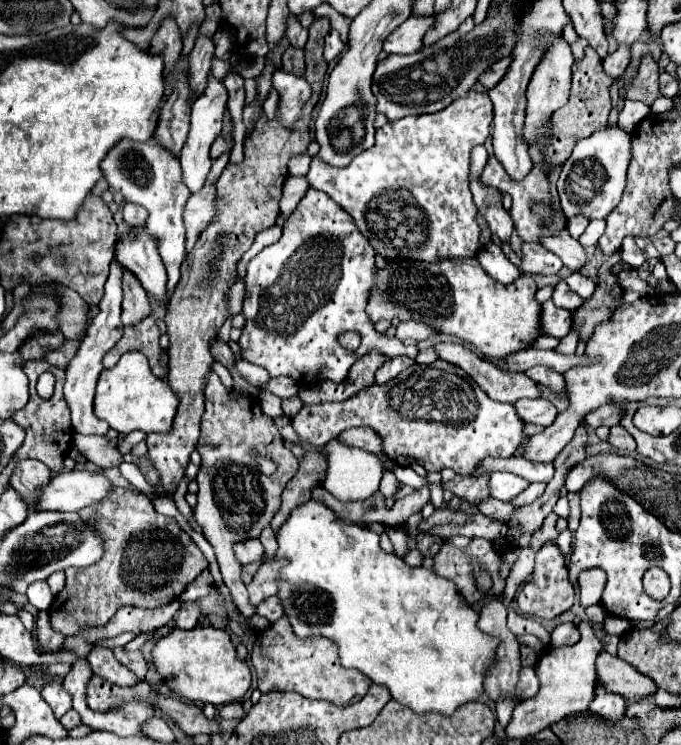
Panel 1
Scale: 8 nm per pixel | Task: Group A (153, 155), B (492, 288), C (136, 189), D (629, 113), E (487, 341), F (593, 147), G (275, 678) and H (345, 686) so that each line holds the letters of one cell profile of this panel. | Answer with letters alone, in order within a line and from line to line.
A C
B E
D
F
G H

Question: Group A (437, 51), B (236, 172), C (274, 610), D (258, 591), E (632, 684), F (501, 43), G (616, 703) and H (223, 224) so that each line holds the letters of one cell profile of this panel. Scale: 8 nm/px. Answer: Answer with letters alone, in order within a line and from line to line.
A F
B H
C
D
E
G

